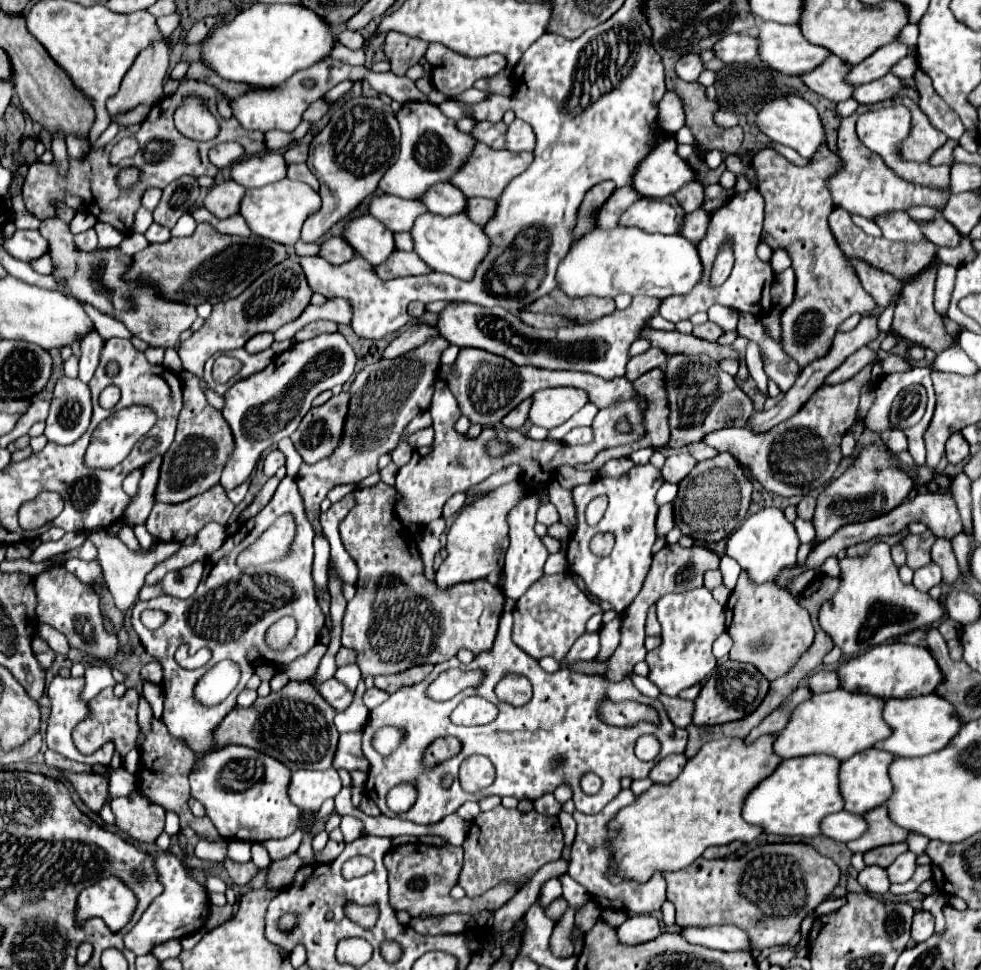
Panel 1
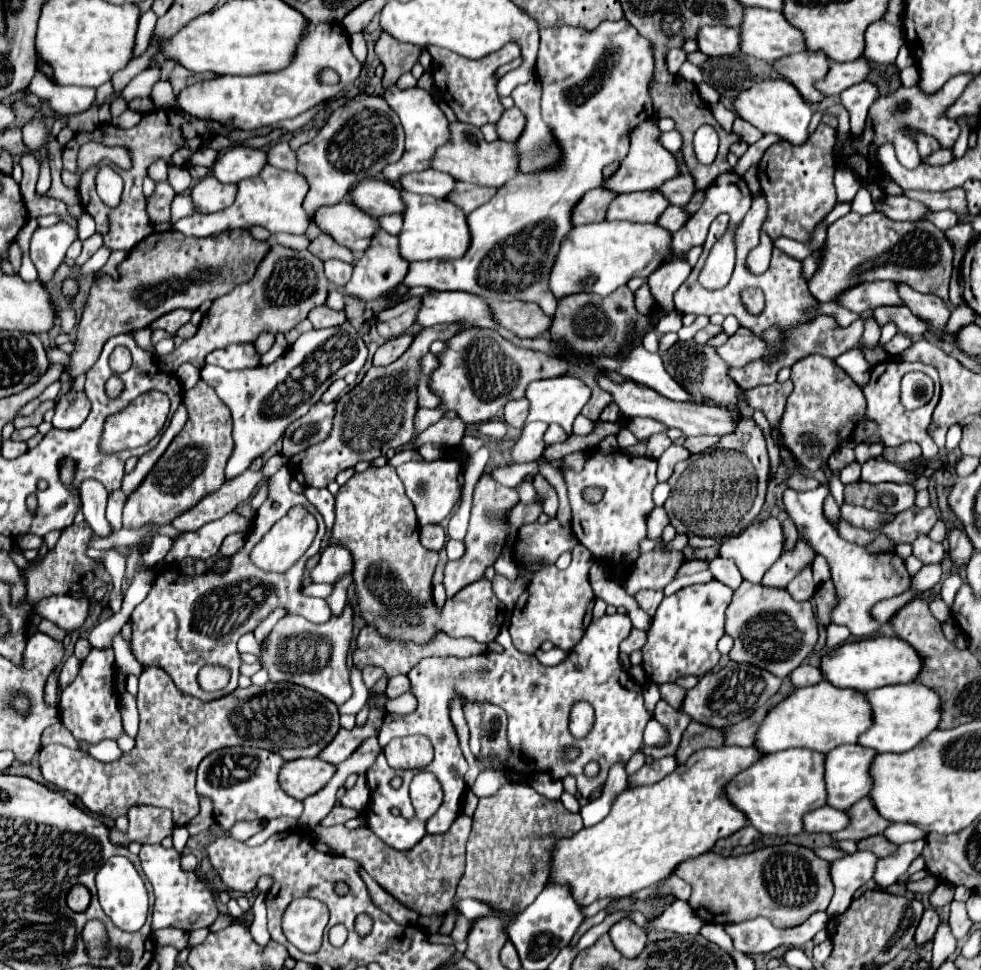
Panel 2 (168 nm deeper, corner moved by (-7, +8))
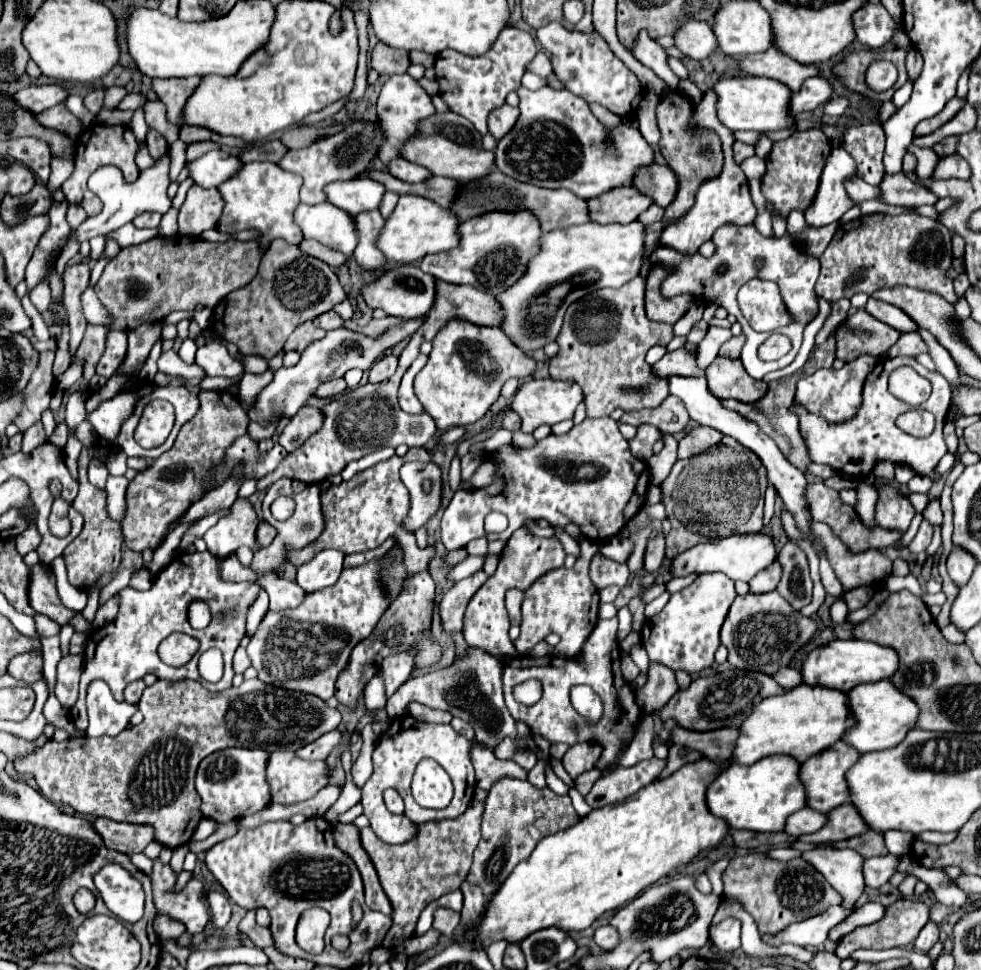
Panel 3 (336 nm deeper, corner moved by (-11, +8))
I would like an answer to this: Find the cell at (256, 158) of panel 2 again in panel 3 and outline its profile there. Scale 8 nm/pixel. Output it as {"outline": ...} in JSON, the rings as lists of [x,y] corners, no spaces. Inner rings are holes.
{"outline":[[[226,150],[208,152],[194,162],[186,162],[188,178],[202,188],[216,188],[218,184],[222,184],[222,180],[226,180],[226,176],[232,176],[240,166],[242,162]]]}

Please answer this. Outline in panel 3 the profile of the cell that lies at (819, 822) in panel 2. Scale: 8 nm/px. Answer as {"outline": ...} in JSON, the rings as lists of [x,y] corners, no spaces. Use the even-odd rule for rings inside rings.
{"outline":[[[800,808],[798,812],[790,814],[786,818],[786,826],[784,832],[790,836],[800,836],[800,834],[812,834],[818,828],[822,828],[822,824],[826,822],[826,814],[814,812],[812,808]]]}

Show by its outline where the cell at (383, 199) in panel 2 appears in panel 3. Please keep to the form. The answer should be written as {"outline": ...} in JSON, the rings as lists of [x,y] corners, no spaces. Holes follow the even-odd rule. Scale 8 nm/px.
{"outline":[[[356,178],[330,182],[324,186],[324,194],[330,204],[342,208],[350,216],[356,216],[366,210],[376,210],[382,200],[384,188],[370,178]]]}

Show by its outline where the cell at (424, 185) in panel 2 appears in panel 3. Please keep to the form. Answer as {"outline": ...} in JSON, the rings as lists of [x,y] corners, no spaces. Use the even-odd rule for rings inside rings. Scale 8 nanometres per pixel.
{"outline":[[[394,158],[388,162],[388,172],[394,176],[394,178],[400,178],[404,182],[410,182],[410,184],[416,184],[416,182],[422,182],[426,178],[430,178],[430,174],[426,172],[426,168],[418,166],[418,164],[412,164],[404,158]]]}

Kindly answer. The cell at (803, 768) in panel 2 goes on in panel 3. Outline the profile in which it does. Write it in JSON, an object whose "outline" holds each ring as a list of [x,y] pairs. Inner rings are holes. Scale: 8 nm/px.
{"outline":[[[766,756],[752,766],[730,764],[730,768],[724,768],[706,788],[706,806],[734,830],[782,832],[786,816],[806,806],[806,794],[802,794],[798,768],[800,764],[790,760],[790,756]]]}

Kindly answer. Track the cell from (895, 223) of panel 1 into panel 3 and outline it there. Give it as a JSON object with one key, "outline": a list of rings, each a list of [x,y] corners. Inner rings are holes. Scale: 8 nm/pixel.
{"outline":[[[876,122],[864,126],[850,126],[844,130],[842,148],[856,162],[856,176],[868,184],[878,186],[884,176],[884,132]]]}

